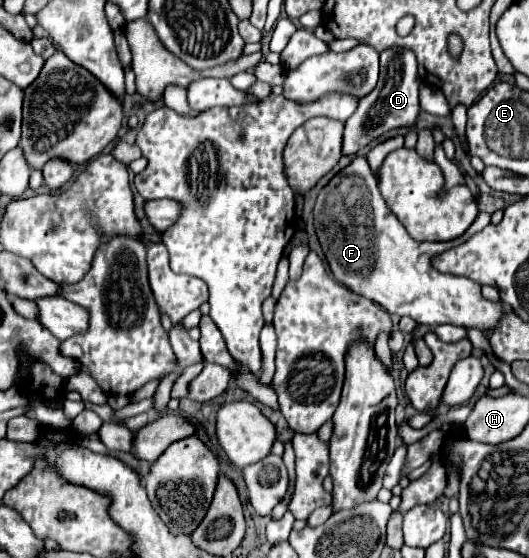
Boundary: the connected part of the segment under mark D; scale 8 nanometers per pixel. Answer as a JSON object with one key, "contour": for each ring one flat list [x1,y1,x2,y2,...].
{"contour":[[387,49,387,53,381,53,381,75,377,87,359,101,355,113,345,121,343,155,355,155,391,129,413,127,419,119,419,111,419,75,415,55,405,49]]}

